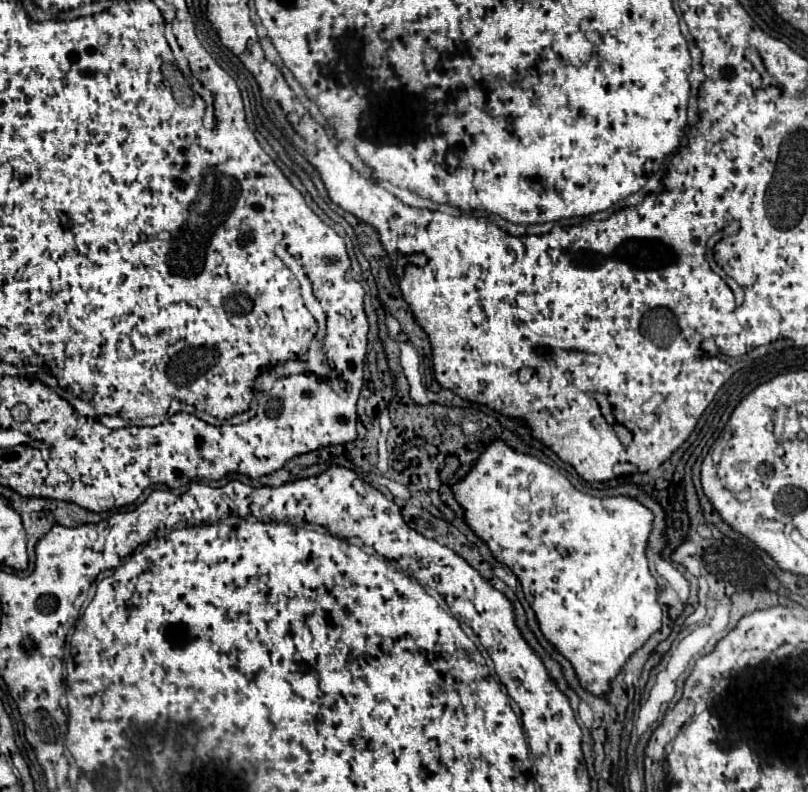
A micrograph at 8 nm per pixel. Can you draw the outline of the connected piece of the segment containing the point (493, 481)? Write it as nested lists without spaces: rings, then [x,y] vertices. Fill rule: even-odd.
[[[502,441],[492,443],[468,477],[454,485],[454,495],[466,509],[470,529],[484,539],[492,555],[506,563],[520,579],[526,601],[534,609],[544,637],[574,665],[580,685],[604,697],[610,691],[610,679],[618,675],[628,657],[642,647],[652,633],[660,631],[662,625],[656,581],[650,575],[644,553],[652,529],[652,513],[630,497],[598,499],[580,493],[560,471],[540,463],[536,457],[516,453]],[[522,491],[530,493],[528,507],[520,501]],[[526,509],[532,511],[532,515],[522,519],[520,513]]]

